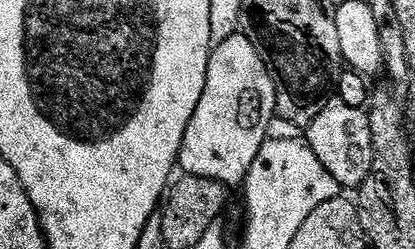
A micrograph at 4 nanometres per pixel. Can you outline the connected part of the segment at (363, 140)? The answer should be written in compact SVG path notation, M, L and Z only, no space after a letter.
M339 98L328 101L328 105L314 118L314 122L306 129L306 142L318 154L318 162L326 166L330 174L345 189L359 189L370 174L370 166L374 158L374 142L370 134L370 122L364 108L346 106Z

